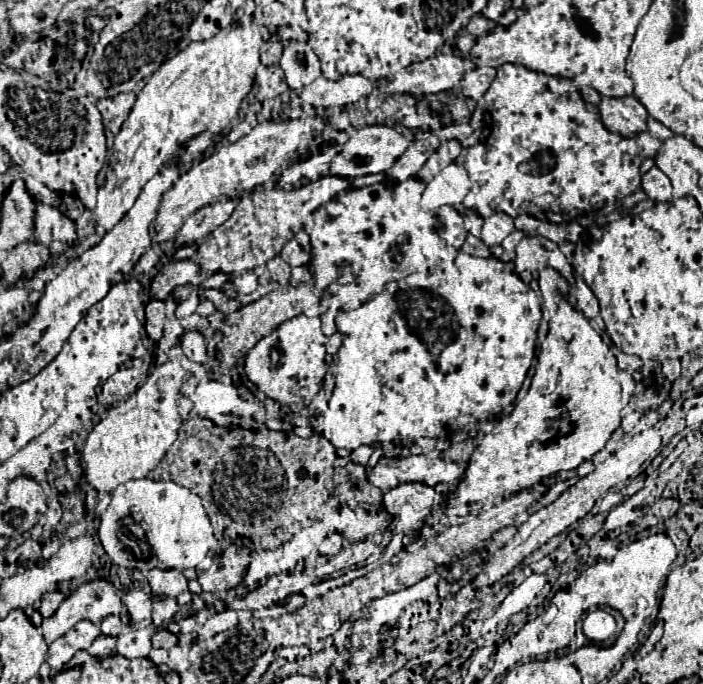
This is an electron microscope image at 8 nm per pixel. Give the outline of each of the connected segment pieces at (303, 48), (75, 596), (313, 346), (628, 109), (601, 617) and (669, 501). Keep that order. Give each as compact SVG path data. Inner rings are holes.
M291 40L285 44L279 66L285 72L289 88L301 88L323 74L321 60L303 40Z
M97 578L81 584L75 592L67 594L59 610L51 618L43 618L39 628L45 640L51 642L51 638L55 640L57 636L65 634L79 620L91 620L99 624L107 616L119 614L121 608L121 590L117 590L109 580Z
M299 314L283 320L273 334L263 336L253 346L243 362L243 372L267 396L279 400L281 404L297 408L311 402L323 388L325 376L329 374L329 354L325 348L325 336L321 332L321 316ZM271 358L275 358L275 364Z
M631 94L623 98L611 98L603 100L599 104L601 120L611 130L619 132L621 136L633 136L643 130L647 130L649 114L645 106Z
M597 608L585 616L581 630L589 642L607 642L615 634L615 620L603 608Z
M659 496L651 508L655 516L671 516L679 510L679 500L673 496Z

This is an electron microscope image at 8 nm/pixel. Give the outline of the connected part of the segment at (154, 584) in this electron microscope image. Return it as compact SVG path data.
M149 570L145 582L151 586L153 594L167 598L175 598L187 590L187 578L179 570Z

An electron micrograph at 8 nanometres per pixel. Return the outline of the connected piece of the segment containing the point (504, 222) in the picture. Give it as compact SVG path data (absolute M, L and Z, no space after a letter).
M495 212L489 218L483 220L483 228L481 228L481 242L487 246L495 246L501 244L501 240L513 232L513 220L511 216L503 214L503 212Z

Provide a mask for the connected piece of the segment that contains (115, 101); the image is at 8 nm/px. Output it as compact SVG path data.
M119 92L115 96L103 98L103 120L111 134L117 134L125 116L135 104L135 92Z

